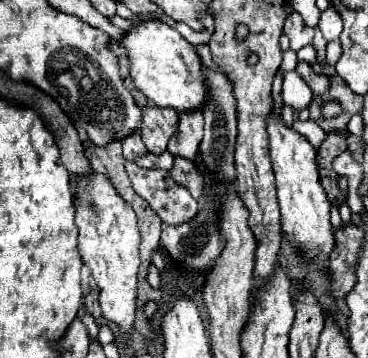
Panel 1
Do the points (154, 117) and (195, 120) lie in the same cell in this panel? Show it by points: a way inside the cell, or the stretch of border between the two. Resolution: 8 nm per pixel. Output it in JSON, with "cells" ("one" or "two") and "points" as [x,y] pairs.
{"cells":"two","points":[[168,151],[168,143],[169,140],[174,136],[174,133],[178,128],[180,115]]}

